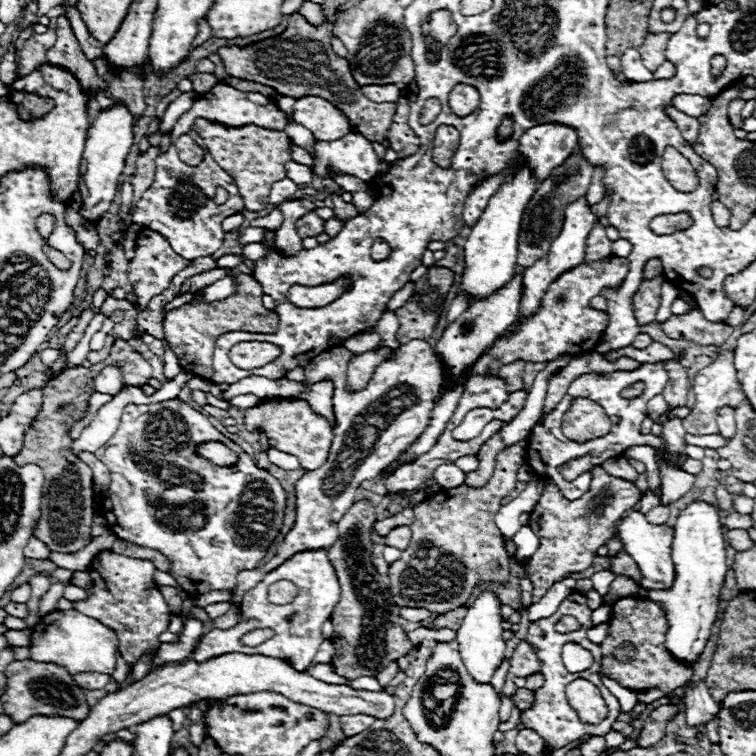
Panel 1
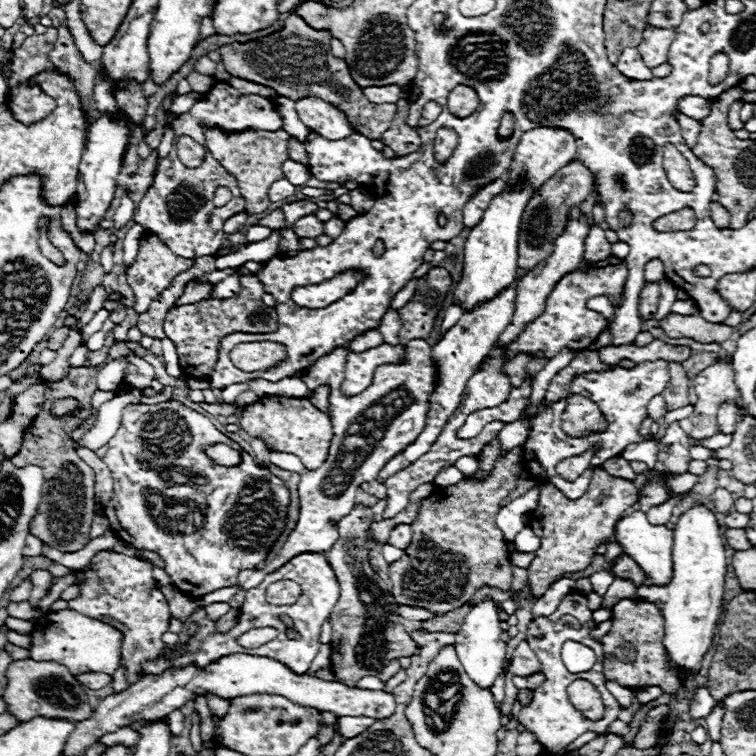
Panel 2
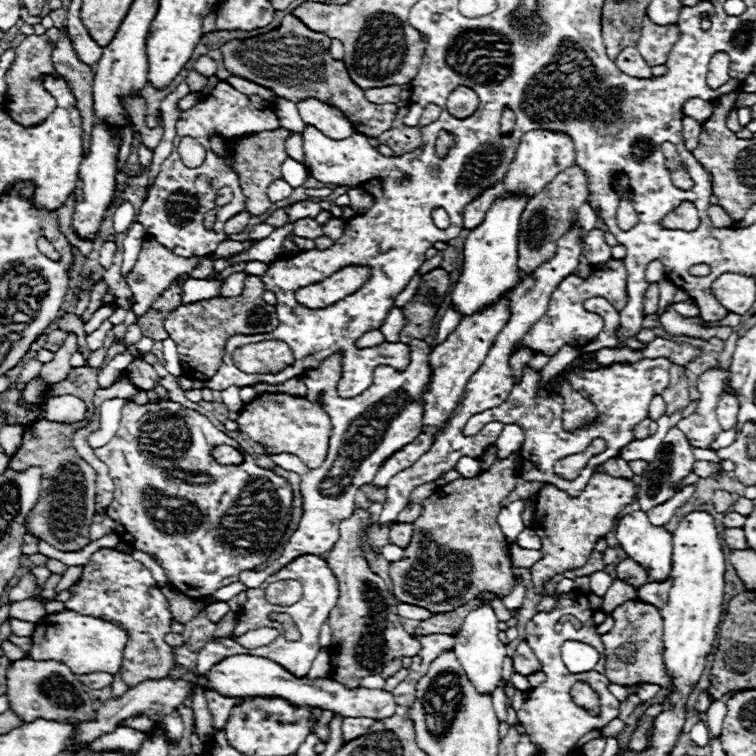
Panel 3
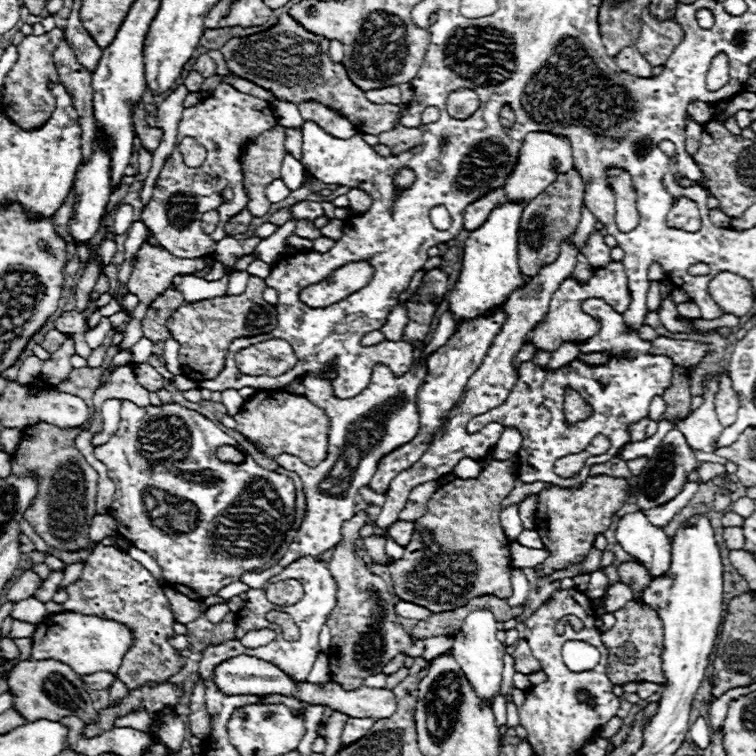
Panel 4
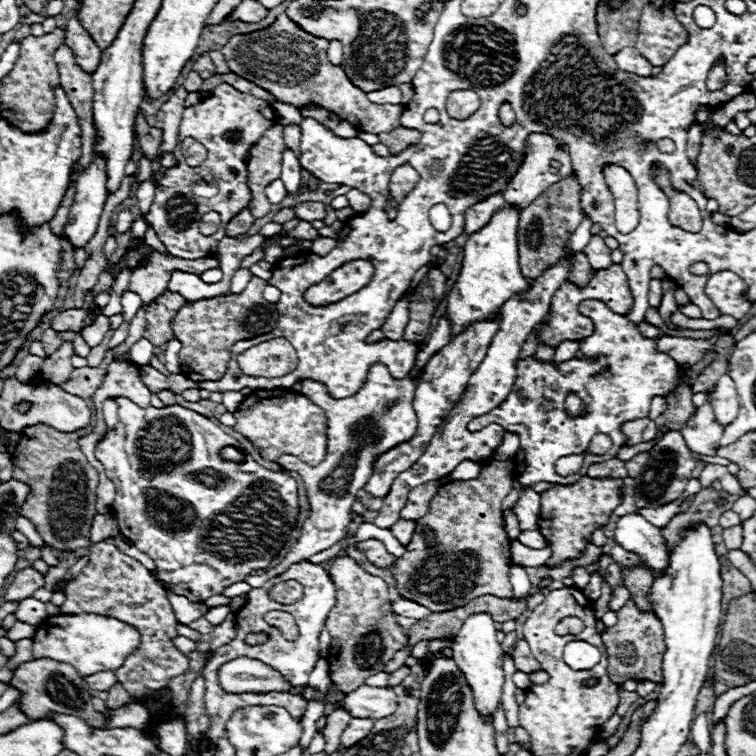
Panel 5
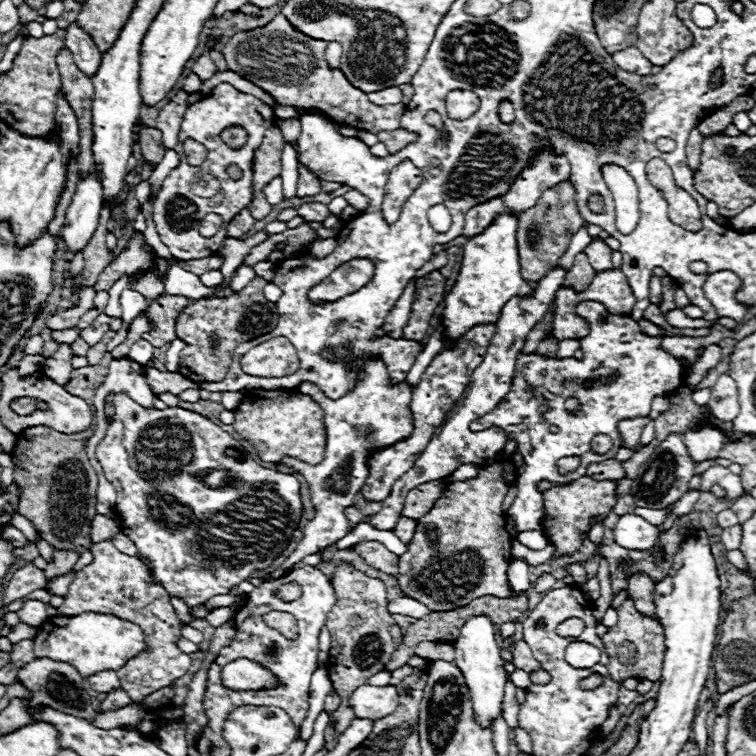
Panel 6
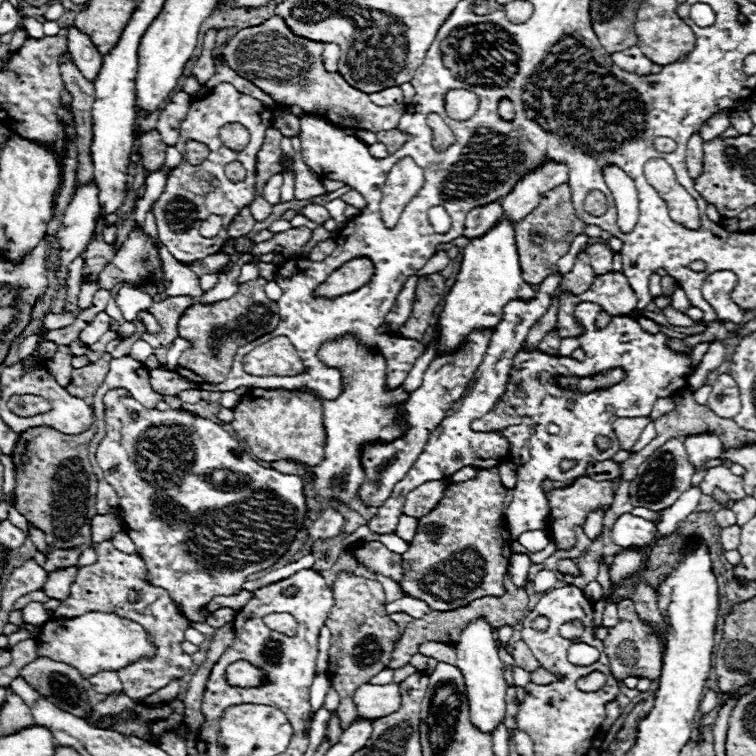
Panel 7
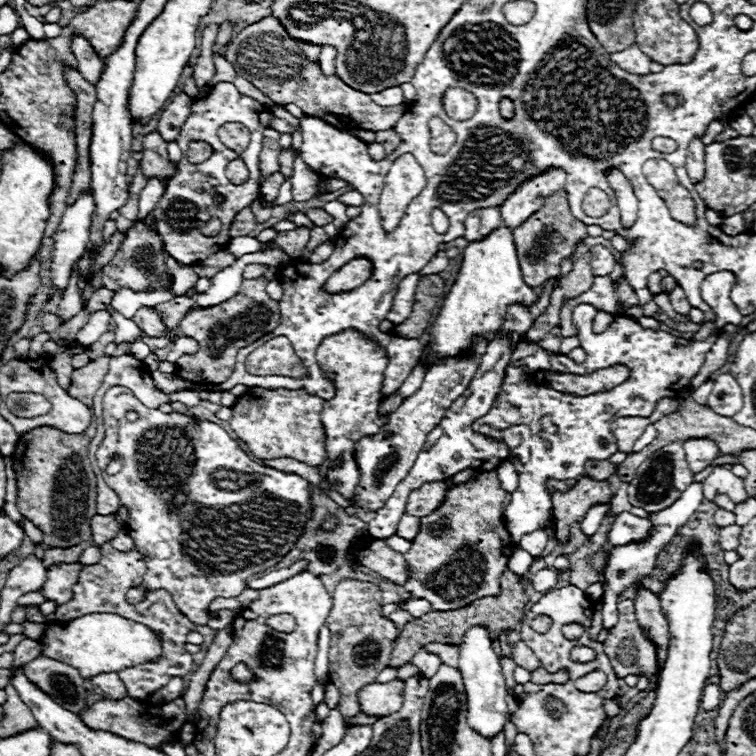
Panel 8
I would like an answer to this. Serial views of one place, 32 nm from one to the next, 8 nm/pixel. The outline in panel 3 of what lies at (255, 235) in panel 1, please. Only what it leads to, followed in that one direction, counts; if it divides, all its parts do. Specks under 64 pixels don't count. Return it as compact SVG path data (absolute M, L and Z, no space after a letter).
M258 224L258 226L254 226L254 228L250 230L250 238L252 238L252 240L264 240L264 238L268 238L274 230L276 230L276 228L270 226L270 224Z

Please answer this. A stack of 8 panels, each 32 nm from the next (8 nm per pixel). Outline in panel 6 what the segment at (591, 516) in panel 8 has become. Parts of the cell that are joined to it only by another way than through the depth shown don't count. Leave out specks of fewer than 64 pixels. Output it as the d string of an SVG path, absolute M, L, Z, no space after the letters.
M592 518L590 520L590 530L588 530L588 538L592 542L602 542L602 536L604 536L604 526L598 518Z

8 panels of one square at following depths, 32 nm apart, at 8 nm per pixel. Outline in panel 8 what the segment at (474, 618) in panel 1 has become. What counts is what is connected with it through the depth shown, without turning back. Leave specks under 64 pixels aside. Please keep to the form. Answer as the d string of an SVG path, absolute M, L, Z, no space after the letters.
M480 626L470 628L464 634L464 642L460 644L460 666L458 666L464 686L466 686L466 704L468 704L468 724L474 732L480 732L484 738L494 738L500 734L510 718L506 704L506 682L502 676L502 666L494 654L488 632Z

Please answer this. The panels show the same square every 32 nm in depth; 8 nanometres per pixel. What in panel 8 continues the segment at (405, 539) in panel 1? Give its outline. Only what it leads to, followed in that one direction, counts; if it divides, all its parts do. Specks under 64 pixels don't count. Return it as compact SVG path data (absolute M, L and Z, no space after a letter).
M404 514L400 518L400 524L398 524L398 536L400 538L406 538L406 540L414 540L416 534L420 532L420 518L418 516L408 516Z

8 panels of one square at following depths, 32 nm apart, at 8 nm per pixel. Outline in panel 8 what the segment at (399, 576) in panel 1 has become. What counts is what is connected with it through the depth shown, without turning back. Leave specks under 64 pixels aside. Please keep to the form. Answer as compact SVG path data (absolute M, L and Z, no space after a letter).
M496 470L478 472L476 482L452 486L446 494L444 504L436 512L432 512L432 516L420 518L420 532L412 540L412 548L404 554L412 568L406 582L406 590L416 598L428 600L432 604L432 610L440 610L440 612L458 610L472 604L478 598L500 594L498 578L504 574L504 568L512 554L512 540L502 522L504 498L506 498L506 492L500 488Z

